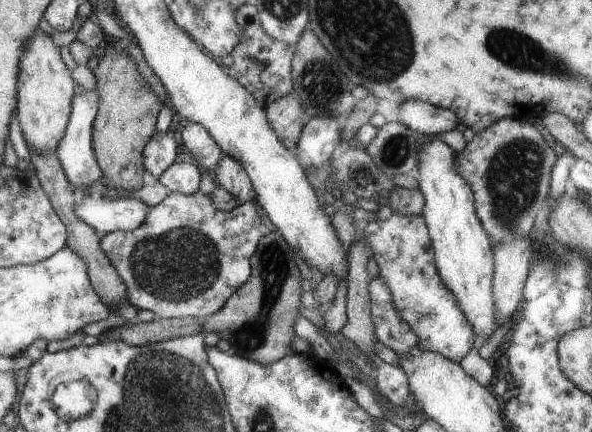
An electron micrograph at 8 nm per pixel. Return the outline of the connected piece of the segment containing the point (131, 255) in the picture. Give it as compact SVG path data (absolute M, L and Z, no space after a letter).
M194 191L194 193L188 194L169 192L163 201L150 208L144 223L141 223L136 229L114 230L104 235L104 237L100 239L100 249L102 249L102 253L106 255L108 261L112 263L112 267L116 269L120 279L126 284L127 301L138 310L149 309L162 319L203 318L222 309L226 301L228 301L228 298L241 285L244 285L244 283L248 281L248 277L250 277L251 274L250 257L254 255L256 246L260 243L260 239L265 236L266 232L262 224L262 217L260 217L260 213L258 213L258 209L256 209L256 205L254 205L252 200L239 204L234 209L220 211L220 209L214 207L211 195L204 194L202 191Z

